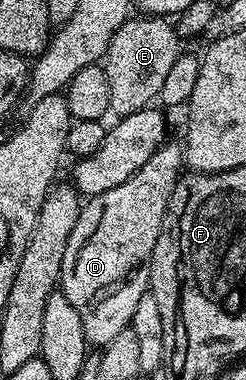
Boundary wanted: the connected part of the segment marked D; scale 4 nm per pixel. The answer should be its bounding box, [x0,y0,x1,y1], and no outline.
[58,140,181,348]

